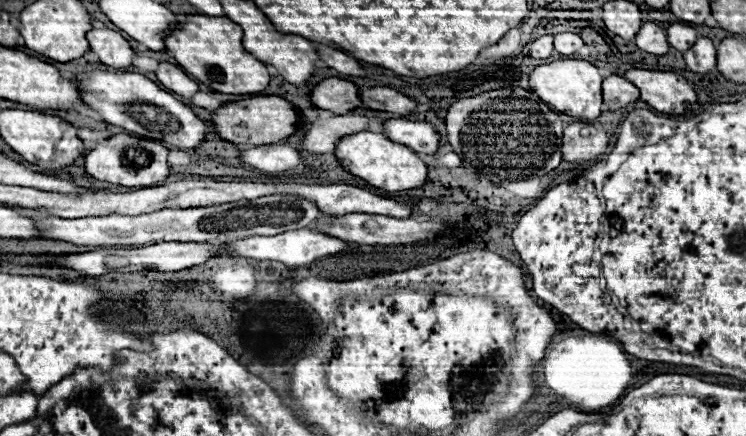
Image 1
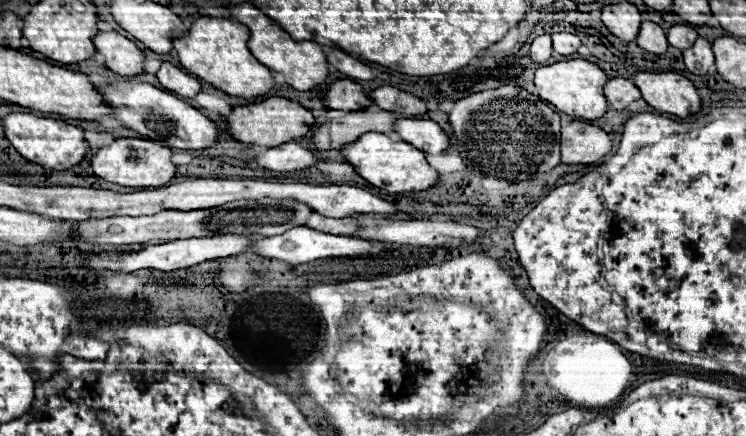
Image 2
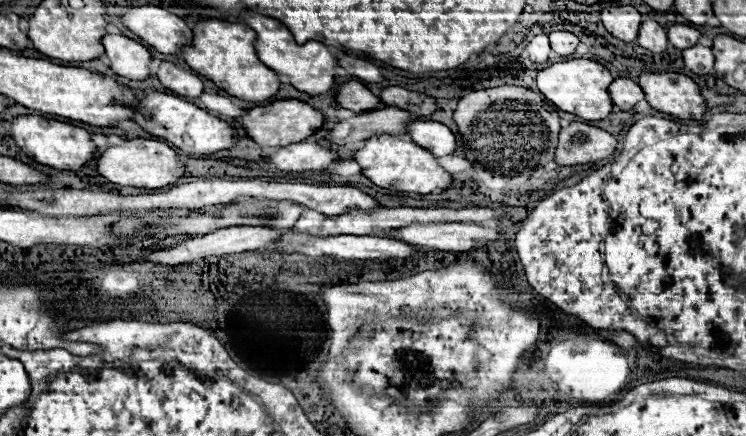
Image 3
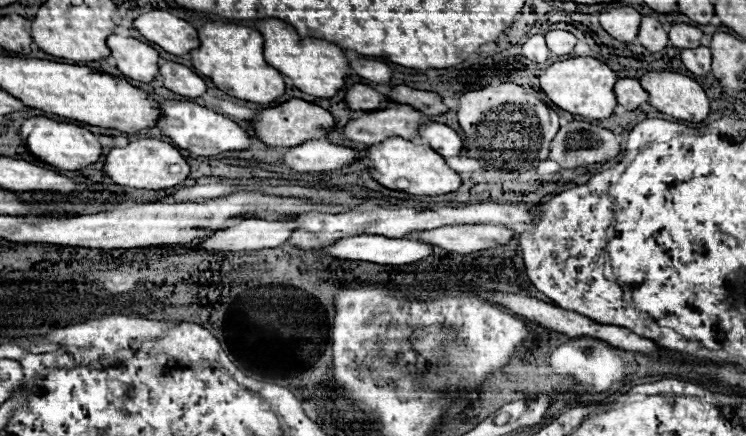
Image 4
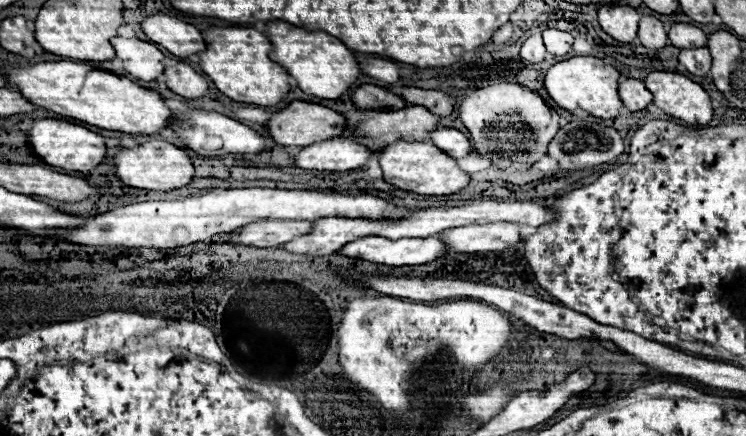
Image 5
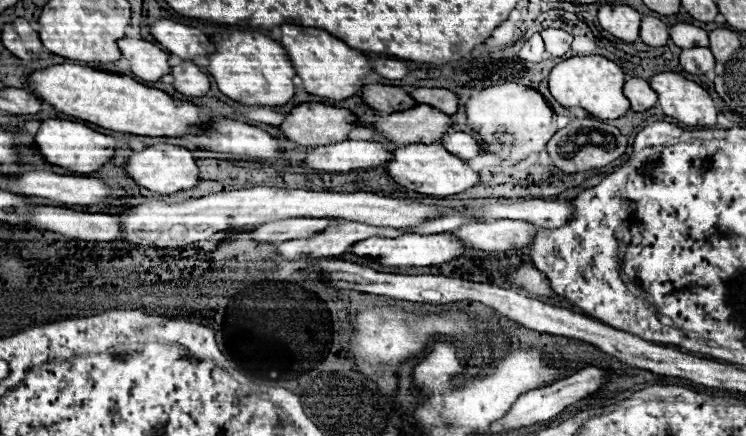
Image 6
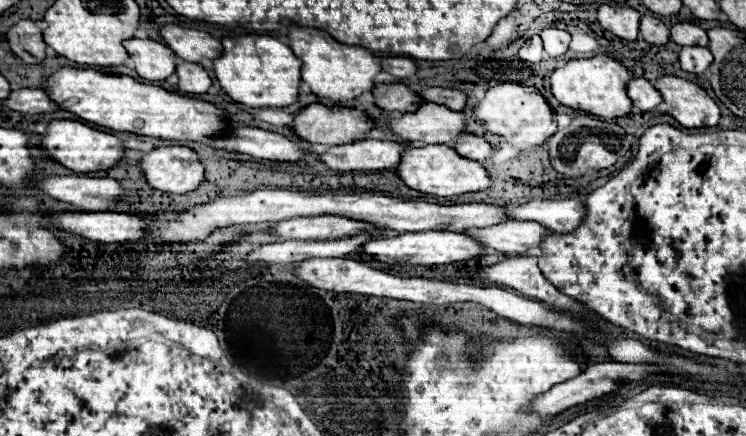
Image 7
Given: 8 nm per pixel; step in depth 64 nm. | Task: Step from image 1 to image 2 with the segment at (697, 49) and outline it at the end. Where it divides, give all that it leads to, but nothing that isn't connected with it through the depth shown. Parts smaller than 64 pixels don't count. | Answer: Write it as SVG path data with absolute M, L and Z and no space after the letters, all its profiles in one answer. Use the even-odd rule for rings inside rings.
M698 38L698 42L684 50L684 64L686 70L690 70L692 74L704 76L710 72L710 68L714 66L714 54L712 54L712 44L706 42L704 38Z

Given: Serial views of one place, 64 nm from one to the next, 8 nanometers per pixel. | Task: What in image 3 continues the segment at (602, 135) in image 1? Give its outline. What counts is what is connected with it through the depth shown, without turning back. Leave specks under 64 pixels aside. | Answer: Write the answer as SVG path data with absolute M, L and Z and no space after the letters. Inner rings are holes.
M572 122L560 130L554 162L560 166L594 164L610 158L616 152L616 144L618 140L610 132L582 122Z

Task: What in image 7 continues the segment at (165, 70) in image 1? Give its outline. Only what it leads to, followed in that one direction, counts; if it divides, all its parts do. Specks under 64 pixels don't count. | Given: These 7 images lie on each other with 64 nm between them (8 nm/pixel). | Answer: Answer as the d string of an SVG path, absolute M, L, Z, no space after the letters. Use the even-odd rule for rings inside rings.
M184 62L176 68L176 74L180 78L178 86L184 92L190 94L204 94L208 92L208 88L212 86L212 78L208 76L208 72L200 66L200 64L192 64L192 62Z

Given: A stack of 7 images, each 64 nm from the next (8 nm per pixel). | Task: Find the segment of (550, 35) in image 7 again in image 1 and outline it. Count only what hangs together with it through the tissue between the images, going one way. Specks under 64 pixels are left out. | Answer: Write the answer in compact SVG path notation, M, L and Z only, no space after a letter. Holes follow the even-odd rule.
M562 32L562 34L556 34L554 36L554 50L568 56L568 54L576 54L578 48L582 48L584 42L582 38L578 38L576 34L572 32Z

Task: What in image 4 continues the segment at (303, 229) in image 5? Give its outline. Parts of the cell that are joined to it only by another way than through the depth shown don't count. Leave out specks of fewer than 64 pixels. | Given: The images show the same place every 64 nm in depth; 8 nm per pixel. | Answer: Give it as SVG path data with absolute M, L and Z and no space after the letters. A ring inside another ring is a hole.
M244 220L232 228L218 230L214 236L206 238L200 248L204 250L260 250L276 248L288 242L296 230L296 220L292 222L264 222L264 220Z

